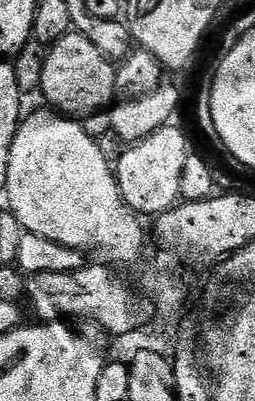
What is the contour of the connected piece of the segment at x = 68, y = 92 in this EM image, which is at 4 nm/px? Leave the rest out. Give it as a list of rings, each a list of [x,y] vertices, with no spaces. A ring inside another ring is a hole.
[[[71,32],[65,34],[60,41],[53,43],[49,47],[46,63],[44,64],[44,80],[42,81],[41,89],[44,92],[47,103],[57,113],[82,120],[87,115],[107,109],[115,101],[116,91],[114,85],[117,79],[115,63],[106,58],[104,52],[100,52],[100,48],[96,48],[96,44],[92,44],[92,40],[88,40],[80,33]]]

